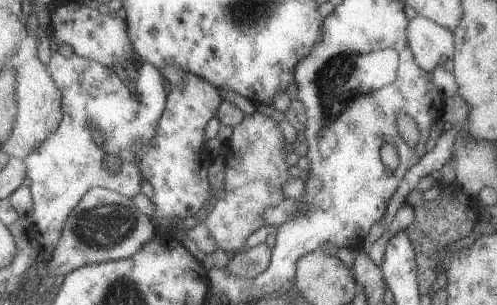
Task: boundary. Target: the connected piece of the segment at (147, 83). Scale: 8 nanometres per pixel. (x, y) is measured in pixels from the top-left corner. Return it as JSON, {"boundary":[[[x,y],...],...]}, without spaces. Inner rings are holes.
{"boundary":[[[53,53],[48,70],[62,93],[64,121],[48,140],[24,160],[34,195],[31,218],[37,223],[43,249],[53,255],[64,235],[69,215],[89,190],[109,188],[130,198],[146,191],[142,185],[143,179],[148,179],[138,164],[136,145],[143,148],[153,145],[161,116],[168,104],[170,89],[165,74],[156,65],[147,62],[137,69],[139,75],[133,85],[123,83],[109,66],[77,53],[69,59],[61,53]],[[94,127],[102,132],[102,145],[93,139]],[[109,155],[123,160],[124,166],[119,172],[111,172],[104,164]]]}

